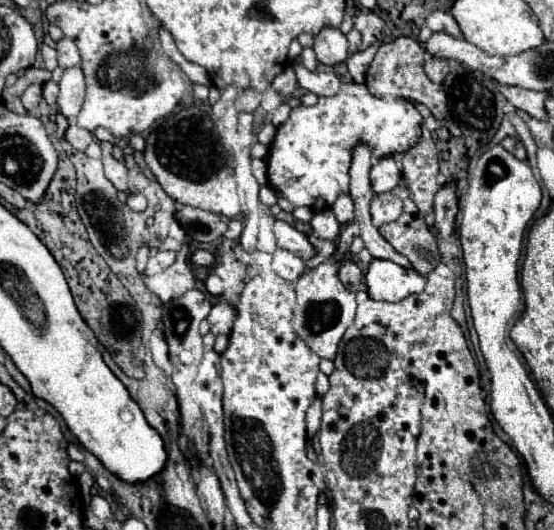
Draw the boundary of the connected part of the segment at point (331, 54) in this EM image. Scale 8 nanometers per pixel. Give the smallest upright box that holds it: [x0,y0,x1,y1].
[313,29,349,67]

